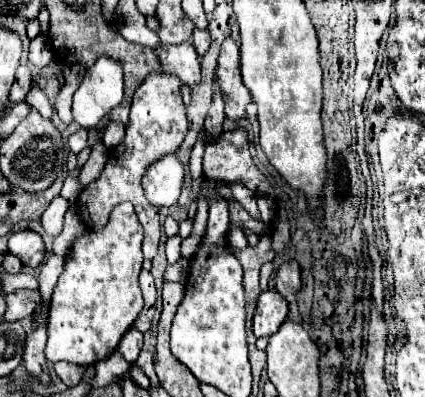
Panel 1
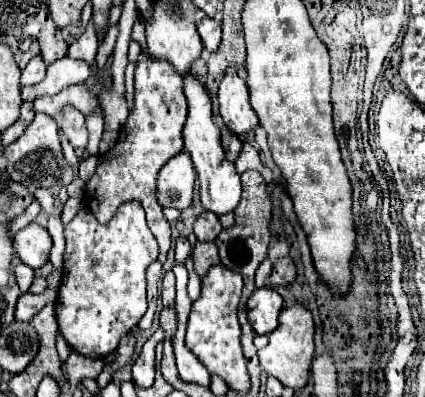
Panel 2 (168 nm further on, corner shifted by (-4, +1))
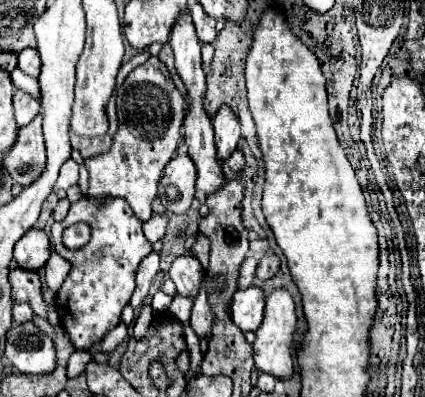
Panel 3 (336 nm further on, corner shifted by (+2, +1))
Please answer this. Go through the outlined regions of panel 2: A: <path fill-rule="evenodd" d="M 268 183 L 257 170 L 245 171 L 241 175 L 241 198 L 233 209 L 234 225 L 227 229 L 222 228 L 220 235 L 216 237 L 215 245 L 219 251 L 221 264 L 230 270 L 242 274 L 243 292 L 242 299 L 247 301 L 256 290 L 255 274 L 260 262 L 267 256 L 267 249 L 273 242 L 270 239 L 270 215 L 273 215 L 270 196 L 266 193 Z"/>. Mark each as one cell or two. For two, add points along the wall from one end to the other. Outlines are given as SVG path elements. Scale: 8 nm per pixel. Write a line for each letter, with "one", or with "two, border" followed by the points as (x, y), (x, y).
A: one

